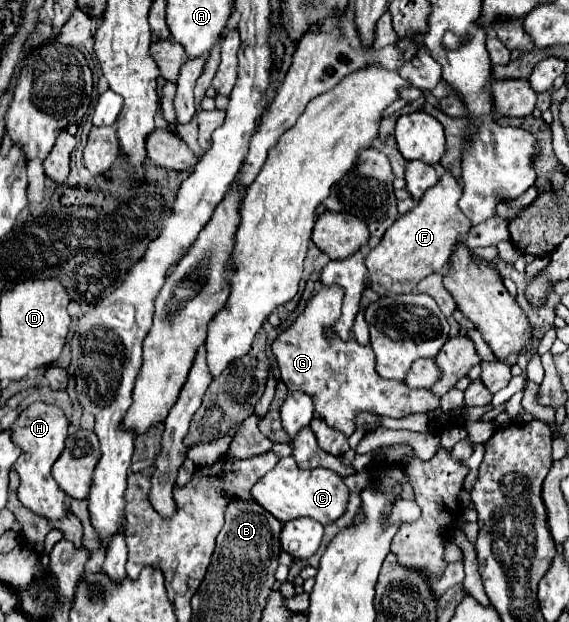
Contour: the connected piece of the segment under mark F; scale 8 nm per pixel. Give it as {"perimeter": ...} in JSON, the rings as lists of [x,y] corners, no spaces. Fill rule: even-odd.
{"perimeter":[[[443,171],[439,183],[431,187],[431,191],[427,191],[409,213],[401,215],[391,229],[387,229],[379,245],[365,257],[371,275],[371,289],[379,295],[411,293],[421,279],[441,271],[449,263],[457,241],[471,229],[471,221],[457,207],[459,195],[459,181],[449,171]]]}

